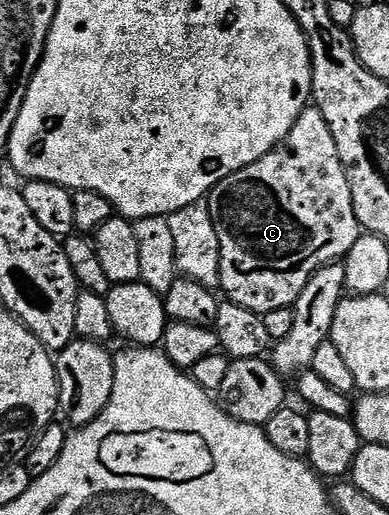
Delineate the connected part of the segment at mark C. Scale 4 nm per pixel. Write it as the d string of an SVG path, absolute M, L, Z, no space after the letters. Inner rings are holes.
M309 107L302 111L300 118L290 127L286 139L282 139L262 159L242 167L242 171L234 171L226 179L222 179L212 188L208 194L210 215L213 217L214 228L218 233L218 243L221 244L220 286L223 296L227 300L238 303L238 307L246 307L258 314L278 311L279 309L291 309L296 304L298 295L310 283L312 276L324 265L339 262L358 243L362 236L362 230L358 223L358 215L354 215L354 195L350 195L350 179L346 179L346 171L342 167L342 159L338 155L338 143L334 143L334 134L330 132L330 123L322 115L322 111L315 107Z

